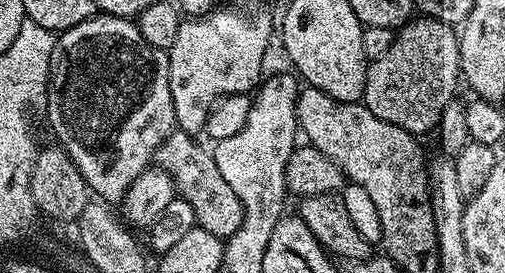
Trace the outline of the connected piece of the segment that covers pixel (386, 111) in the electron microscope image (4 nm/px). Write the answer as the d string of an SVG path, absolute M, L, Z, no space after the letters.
M420 16L395 33L395 41L385 55L368 64L362 104L377 119L422 135L438 126L445 107L453 99L455 84L460 81L458 32L431 17Z

